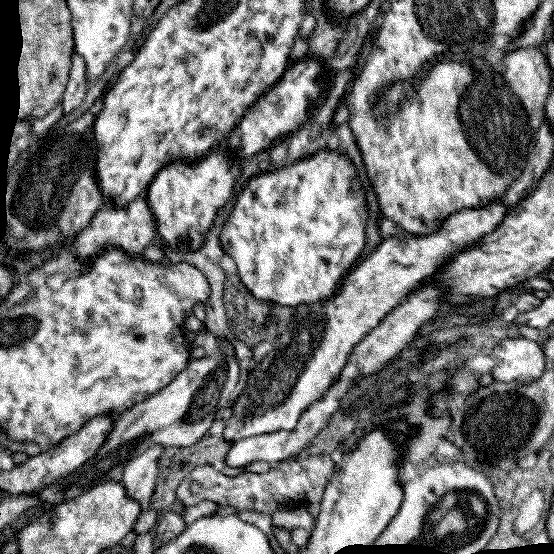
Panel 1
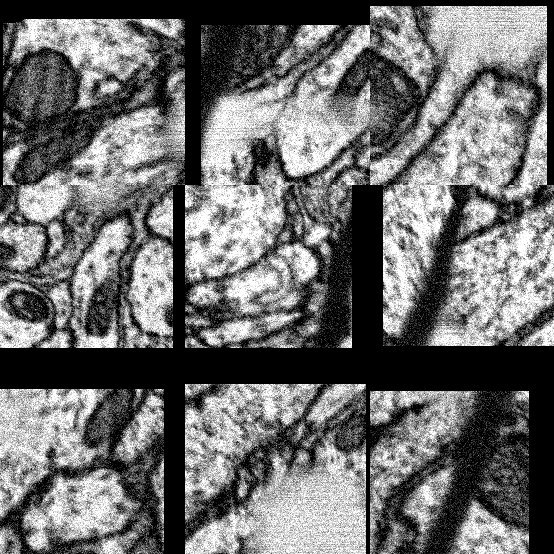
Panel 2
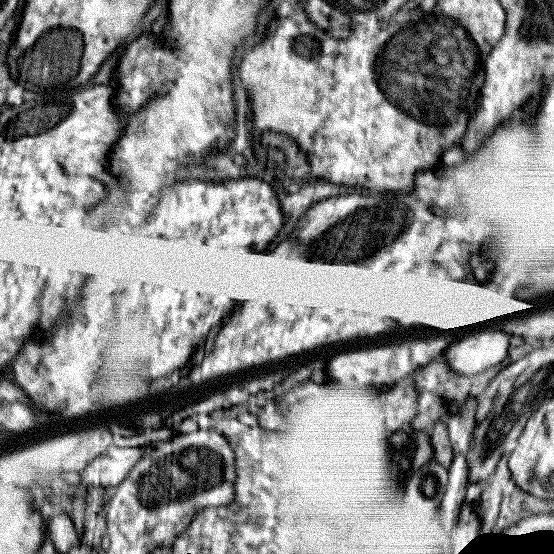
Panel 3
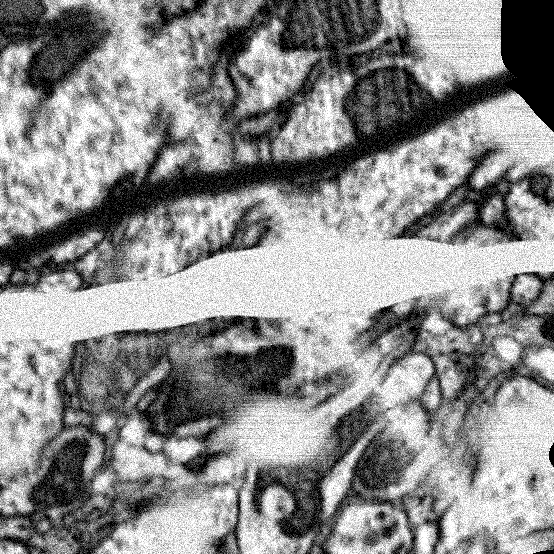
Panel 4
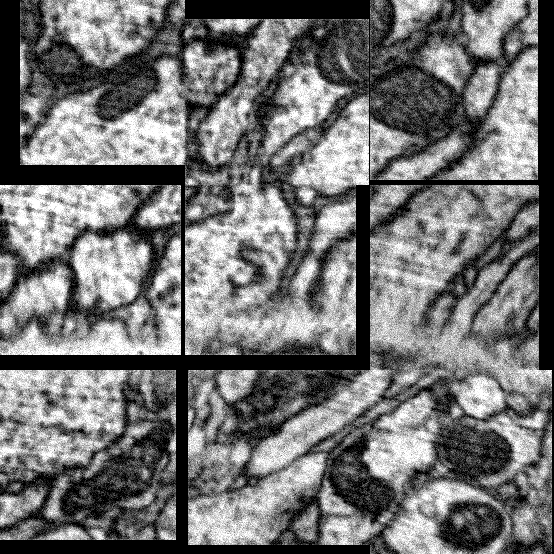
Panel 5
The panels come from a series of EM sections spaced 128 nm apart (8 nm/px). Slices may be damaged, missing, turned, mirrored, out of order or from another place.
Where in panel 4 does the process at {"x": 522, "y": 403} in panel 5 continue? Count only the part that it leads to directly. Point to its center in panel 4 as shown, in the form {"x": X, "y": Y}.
{"x": 432, "y": 398}

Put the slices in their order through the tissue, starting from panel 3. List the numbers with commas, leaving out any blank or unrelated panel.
3, 2, 4, 5, 1

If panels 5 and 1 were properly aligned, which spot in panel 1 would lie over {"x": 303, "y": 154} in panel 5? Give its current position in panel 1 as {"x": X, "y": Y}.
{"x": 380, "y": 122}

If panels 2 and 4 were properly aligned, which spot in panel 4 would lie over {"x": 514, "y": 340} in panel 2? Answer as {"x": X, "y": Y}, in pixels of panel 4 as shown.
{"x": 335, "y": 385}

